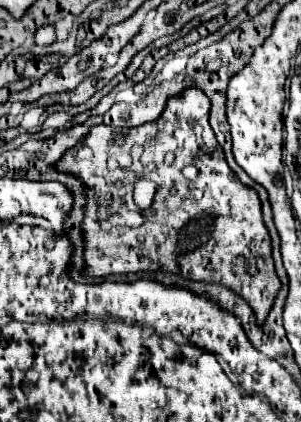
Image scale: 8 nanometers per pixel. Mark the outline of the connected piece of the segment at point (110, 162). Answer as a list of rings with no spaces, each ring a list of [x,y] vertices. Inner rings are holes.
[[[189,87],[183,93],[169,97],[167,107],[157,121],[131,129],[115,129],[107,125],[91,127],[91,131],[75,147],[67,149],[67,153],[53,165],[53,169],[77,177],[83,183],[83,191],[87,195],[87,205],[83,207],[85,219],[81,223],[85,245],[85,267],[81,269],[81,275],[105,277],[113,273],[163,271],[201,283],[225,285],[247,301],[255,313],[257,325],[263,325],[281,287],[271,259],[271,237],[261,217],[259,195],[255,189],[243,185],[227,165],[225,153],[207,121],[209,111],[211,103],[207,101],[207,95],[197,87]],[[185,165],[195,165],[199,169],[195,187],[203,189],[201,207],[199,203],[189,205],[189,199],[183,193],[185,181],[181,177],[181,169]],[[147,179],[157,183],[157,197],[149,209],[147,202],[143,202],[143,198],[147,200]],[[87,265],[91,265],[91,269],[99,269],[99,273],[87,273]]]

